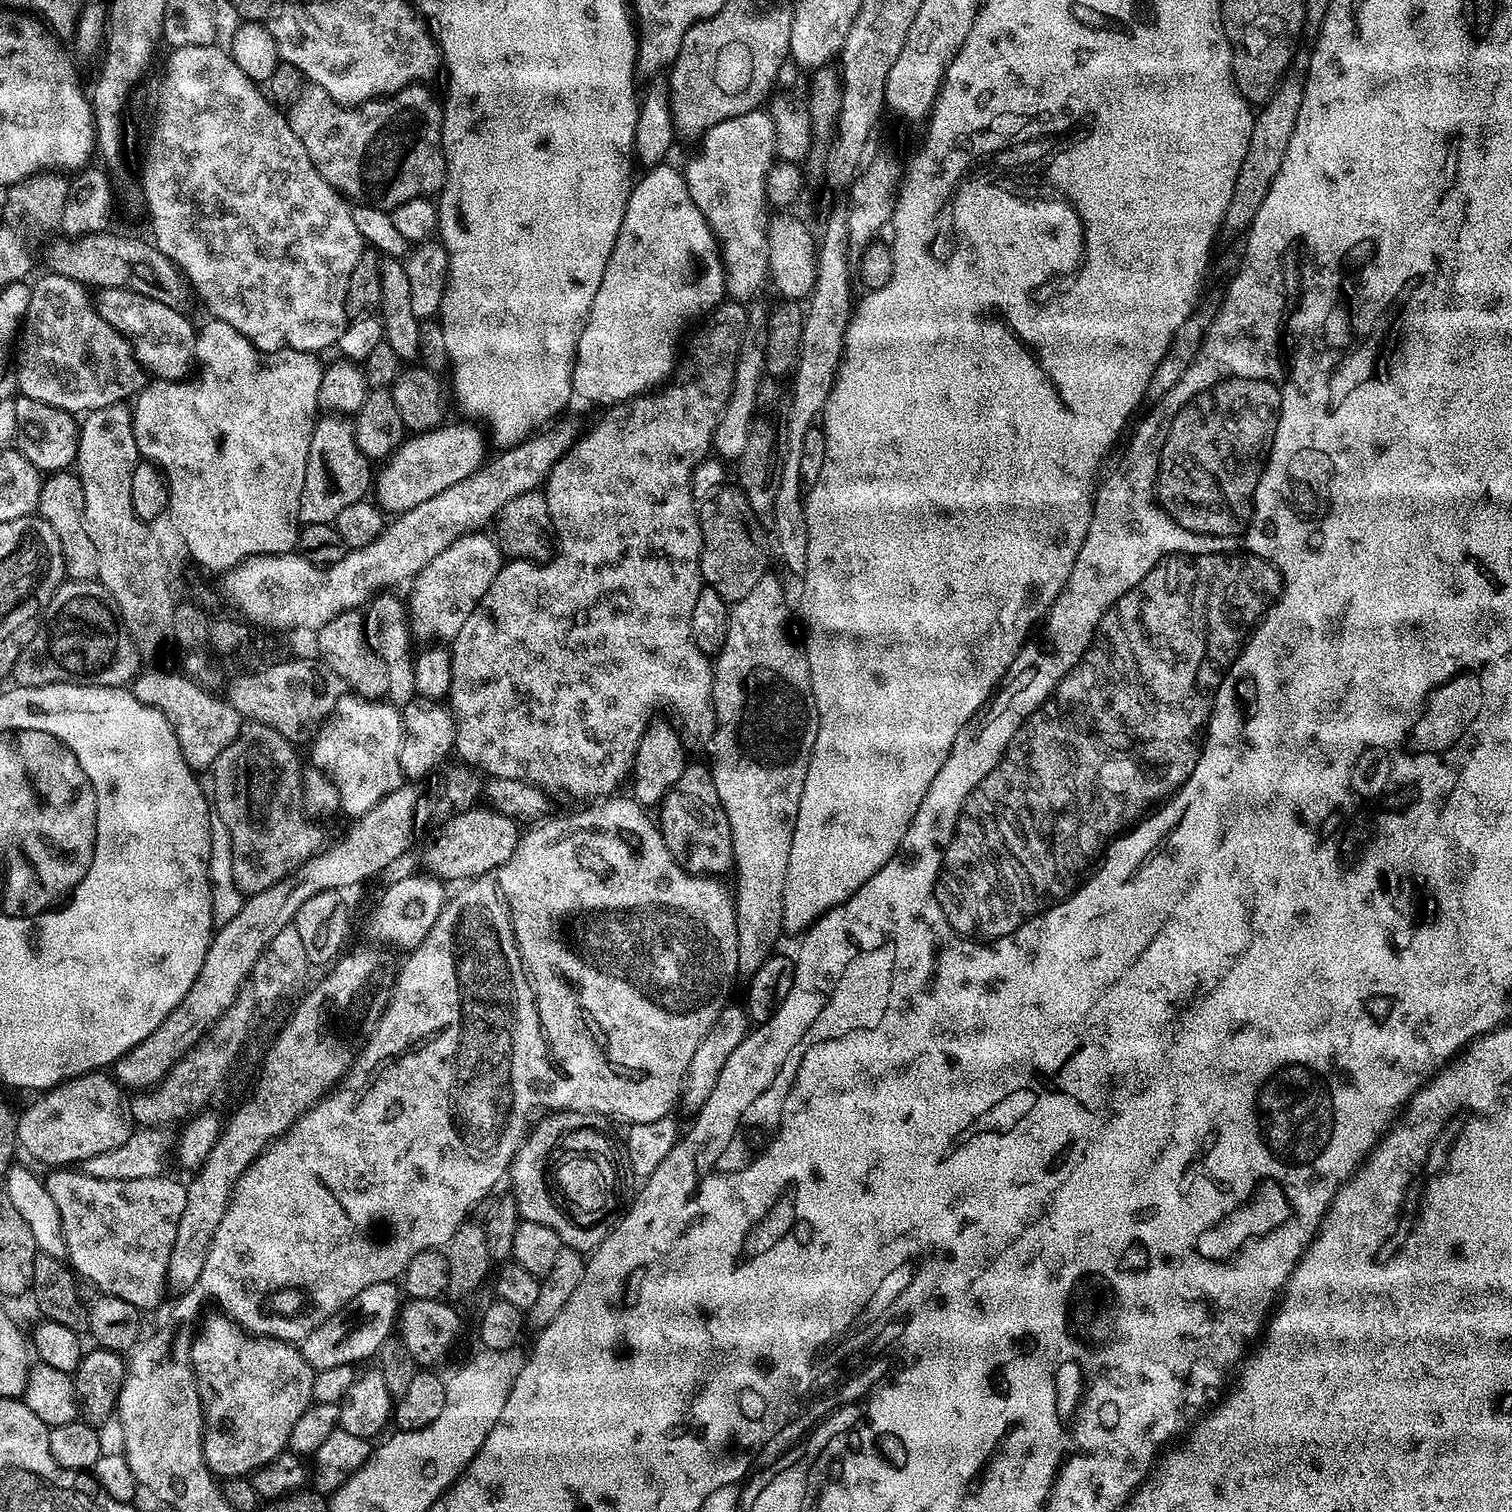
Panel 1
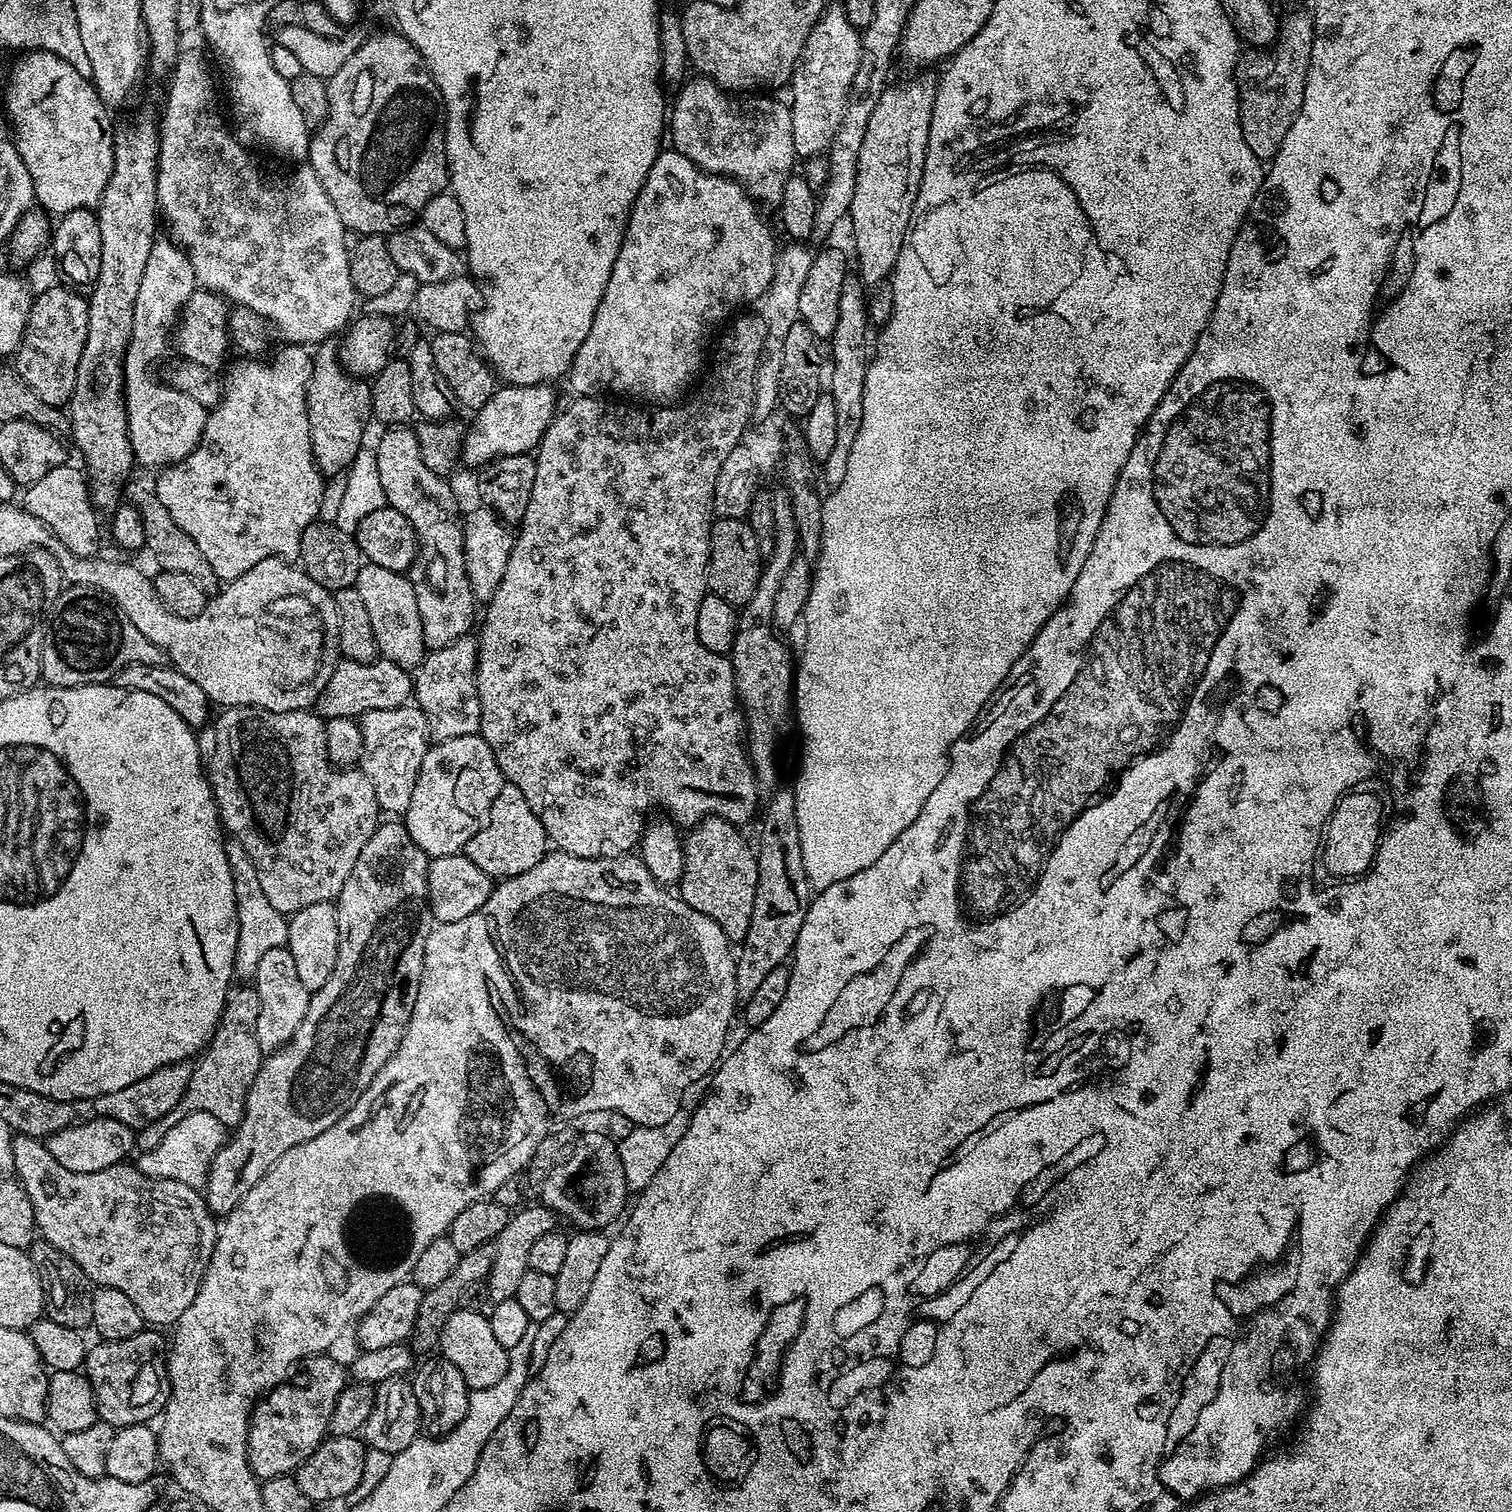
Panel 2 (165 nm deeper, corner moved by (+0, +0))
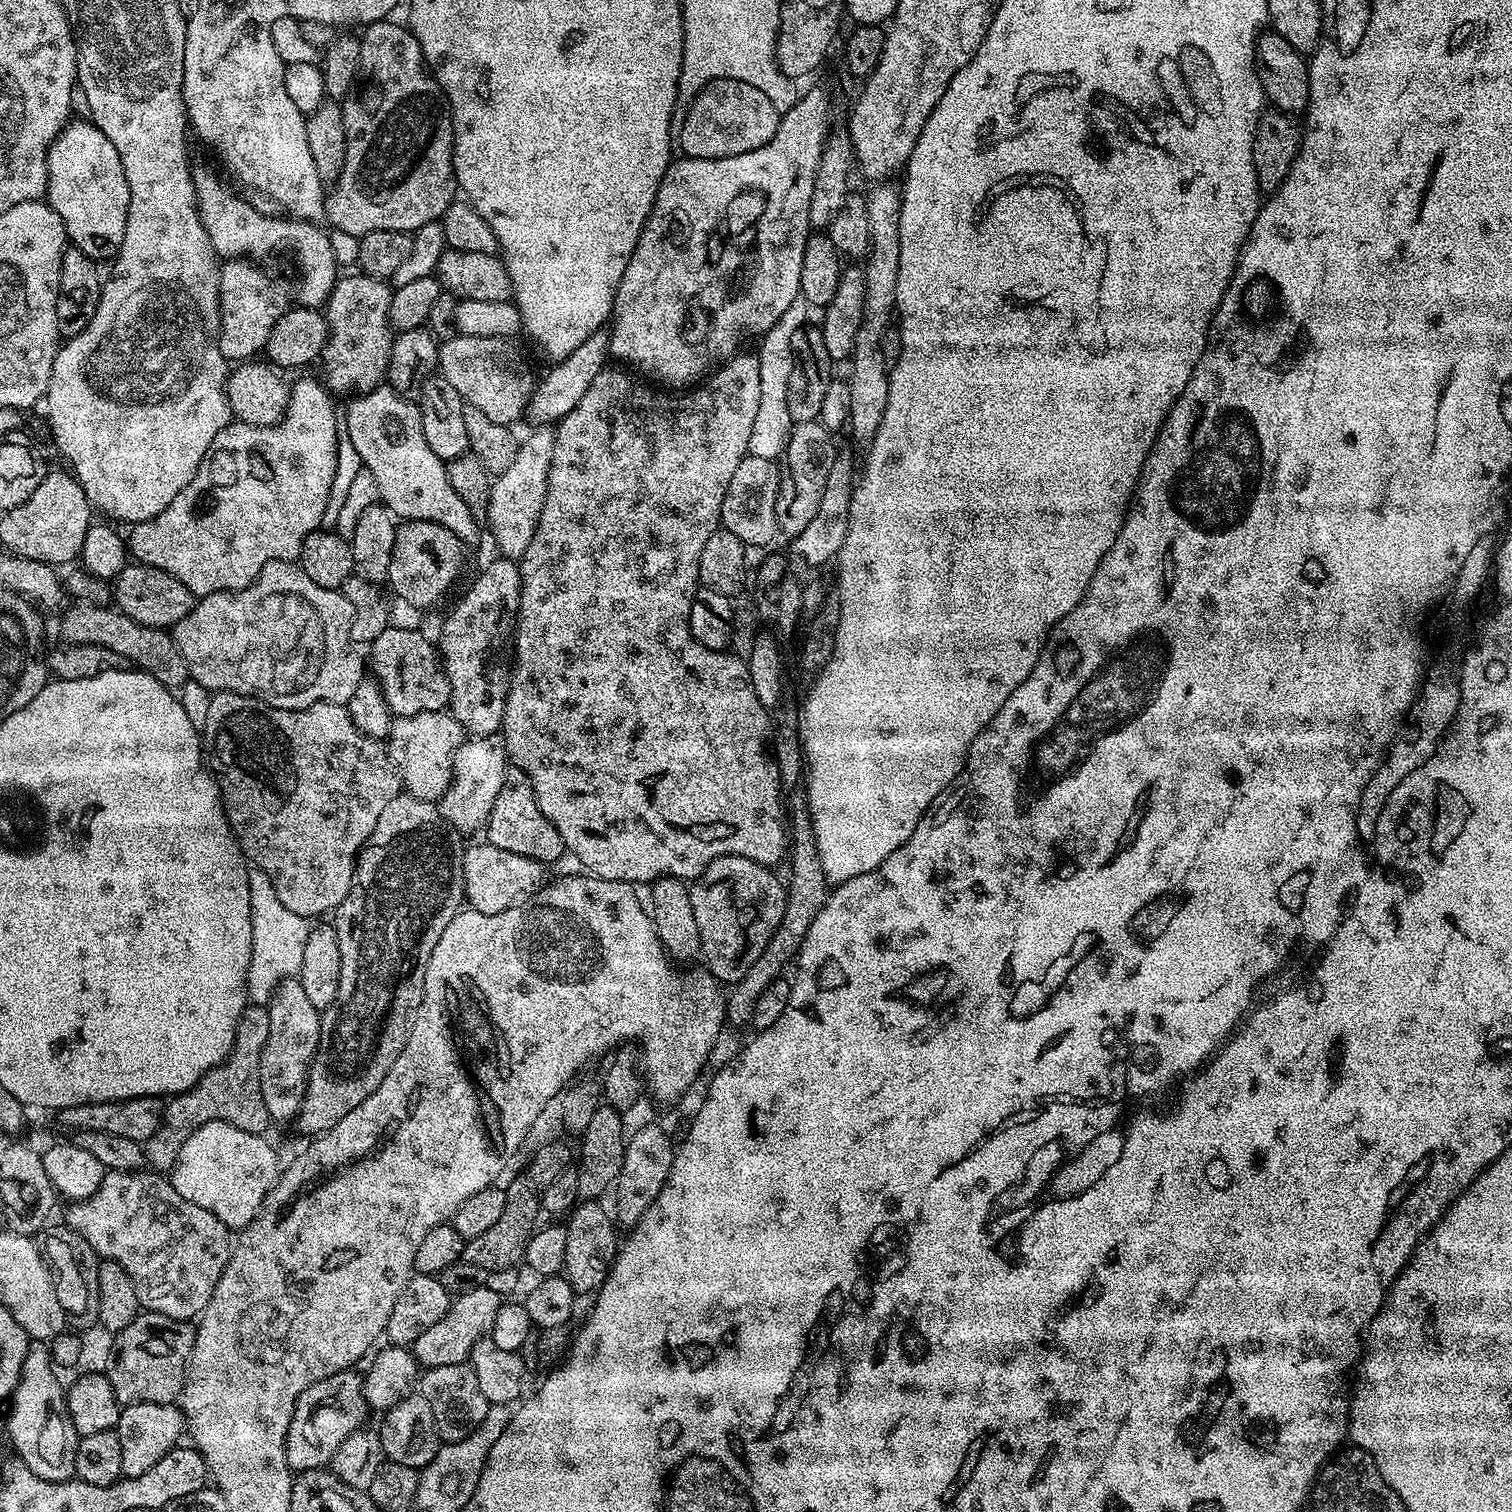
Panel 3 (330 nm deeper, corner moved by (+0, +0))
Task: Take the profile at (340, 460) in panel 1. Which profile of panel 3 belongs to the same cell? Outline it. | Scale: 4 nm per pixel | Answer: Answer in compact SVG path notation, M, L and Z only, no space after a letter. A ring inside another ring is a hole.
M344 274L337 279L326 305L328 338L322 353L322 380L332 394L352 394L357 390L369 392L371 388L381 387L388 375L394 339L394 329L388 321L394 291L391 283L363 274L348 275L352 274Z

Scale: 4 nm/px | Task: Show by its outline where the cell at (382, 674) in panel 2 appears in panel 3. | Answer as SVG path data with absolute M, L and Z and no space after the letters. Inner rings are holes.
M389 626L386 630L382 630L382 634L378 634L378 638L370 645L370 652L372 652L372 660L370 656L371 675L379 681L393 717L413 716L423 712L443 712L449 707L452 691L448 675L444 672L437 645L433 641L431 644L422 633L415 632L412 628Z

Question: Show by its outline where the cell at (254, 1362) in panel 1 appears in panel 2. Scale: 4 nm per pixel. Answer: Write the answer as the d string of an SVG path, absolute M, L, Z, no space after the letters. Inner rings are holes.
M321 1354L308 1357L303 1368L304 1377L301 1378L300 1384L292 1384L293 1382L279 1384L267 1396L257 1400L256 1407L252 1410L252 1419L248 1422L248 1465L256 1479L261 1482L295 1473L301 1464L312 1457L316 1447L329 1435L334 1406L346 1387L345 1365L340 1365L332 1354Z

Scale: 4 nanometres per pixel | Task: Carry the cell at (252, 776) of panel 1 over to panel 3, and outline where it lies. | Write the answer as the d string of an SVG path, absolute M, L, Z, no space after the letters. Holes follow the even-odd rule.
M213 692L207 698L209 700L208 709L204 712L204 728L202 724L202 755L208 771L216 777L224 813L228 815L232 833L244 852L244 859L251 867L262 870L262 874L270 877L270 882L274 882L274 891L278 893L286 910L294 910L294 914L309 918L320 916L323 912L331 913L348 897L348 891L352 888L352 875L356 872L356 858L374 834L374 826L378 826L382 810L386 810L387 804L402 790L400 771L396 769L392 755L379 739L360 732L343 704L318 702L305 708L275 708L256 696L243 696L237 692Z

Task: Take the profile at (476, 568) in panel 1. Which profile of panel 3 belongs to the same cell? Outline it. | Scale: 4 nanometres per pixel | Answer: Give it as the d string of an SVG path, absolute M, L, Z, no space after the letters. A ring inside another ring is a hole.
M536 426L525 440L523 437L519 441L514 462L510 462L510 466L506 466L506 470L492 481L486 524L492 527L492 540L501 557L519 561L526 546L530 546L530 538L534 538L534 530L546 502L546 486L555 437L556 433L551 427Z

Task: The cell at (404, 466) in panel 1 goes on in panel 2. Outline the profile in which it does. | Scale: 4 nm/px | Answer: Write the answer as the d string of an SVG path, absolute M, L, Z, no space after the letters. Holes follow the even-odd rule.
M535 384L526 388L500 386L494 395L475 413L472 425L464 433L463 463L473 470L489 464L499 456L523 456L539 448L544 431L558 411L552 384Z

